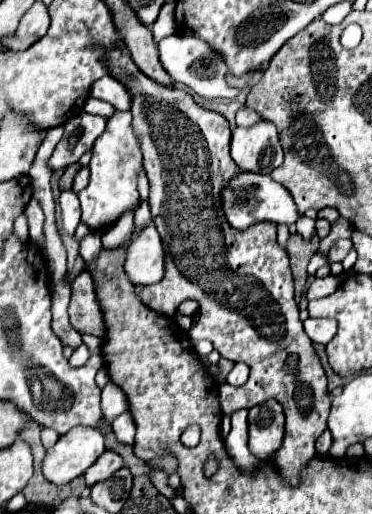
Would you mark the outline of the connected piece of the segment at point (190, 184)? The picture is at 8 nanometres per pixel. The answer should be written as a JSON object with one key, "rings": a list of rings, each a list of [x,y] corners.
{"rings":[[[127,47],[107,49],[101,61],[105,63],[109,75],[125,85],[131,95],[133,129],[141,141],[141,151],[145,155],[145,173],[151,185],[149,207],[165,249],[165,275],[161,283],[135,285],[135,295],[143,301],[145,307],[167,317],[173,317],[177,305],[185,299],[195,299],[199,303],[199,311],[195,313],[195,321],[191,327],[191,343],[197,345],[201,339],[209,339],[221,353],[221,357],[243,361],[251,369],[251,381],[241,387],[229,387],[229,395],[225,395],[225,385],[219,387],[219,403],[223,413],[231,415],[237,409],[251,409],[253,405],[267,399],[277,399],[281,403],[285,411],[285,439],[271,461],[281,479],[295,487],[297,483],[301,483],[301,471],[317,453],[317,437],[327,429],[325,421],[331,409],[331,397],[327,391],[325,371],[299,319],[299,307],[293,299],[289,257],[277,245],[277,225],[257,223],[247,231],[233,231],[223,219],[219,191],[233,175],[239,173],[239,167],[229,155],[231,131],[223,115],[199,107],[183,89],[163,87],[161,83],[143,75],[143,71],[133,63]]]}

